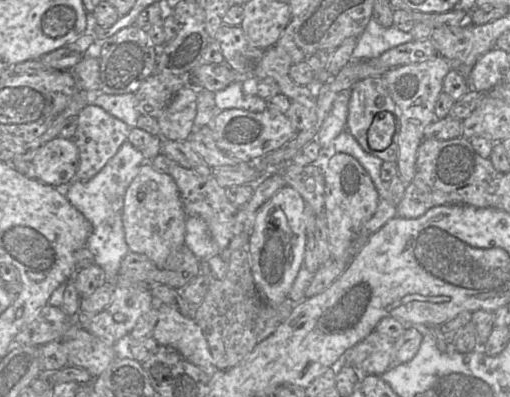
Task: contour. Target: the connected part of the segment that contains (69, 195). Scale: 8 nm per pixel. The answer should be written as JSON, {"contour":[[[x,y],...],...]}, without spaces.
{"contour":[[[127,140],[91,180],[87,182],[73,180],[66,186],[56,187],[92,224],[93,232],[88,237],[85,248],[92,252],[95,263],[103,269],[108,283],[116,282],[121,261],[130,252],[122,221],[124,197],[144,162],[146,160],[141,151]]]}

